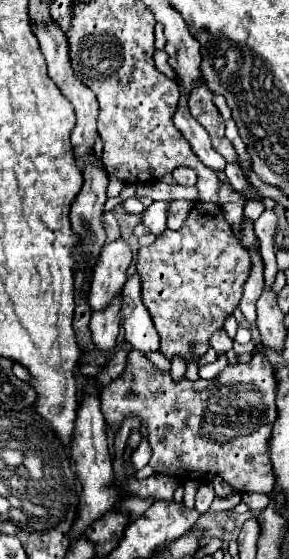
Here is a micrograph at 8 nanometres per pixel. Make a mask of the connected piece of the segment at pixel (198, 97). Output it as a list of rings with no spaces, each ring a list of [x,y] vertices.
[[[196,85],[196,89],[192,89],[190,93],[190,113],[208,129],[214,149],[228,163],[240,165],[234,145],[224,135],[224,119],[220,117],[220,113],[216,113],[216,105],[212,105],[212,97],[214,93],[208,89],[208,85]]]

